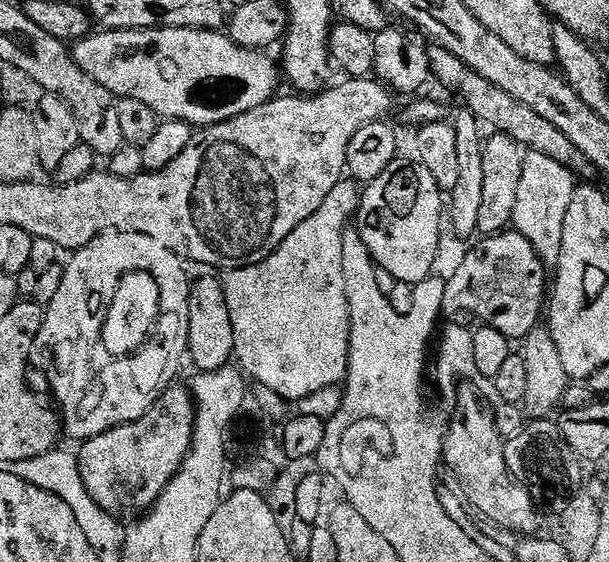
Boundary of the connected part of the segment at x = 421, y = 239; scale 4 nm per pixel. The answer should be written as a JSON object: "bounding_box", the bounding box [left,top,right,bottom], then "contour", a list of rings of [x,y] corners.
{"bounding_box":[340,161,444,285],"contour":[[[400,161],[386,167],[379,175],[371,178],[361,192],[360,206],[353,215],[349,225],[340,225],[340,233],[344,235],[346,228],[360,237],[362,244],[368,249],[377,268],[382,268],[398,281],[418,285],[431,276],[436,265],[438,240],[442,229],[442,214],[444,212],[444,195],[438,190],[439,180],[427,168],[414,168],[400,164]]]}

